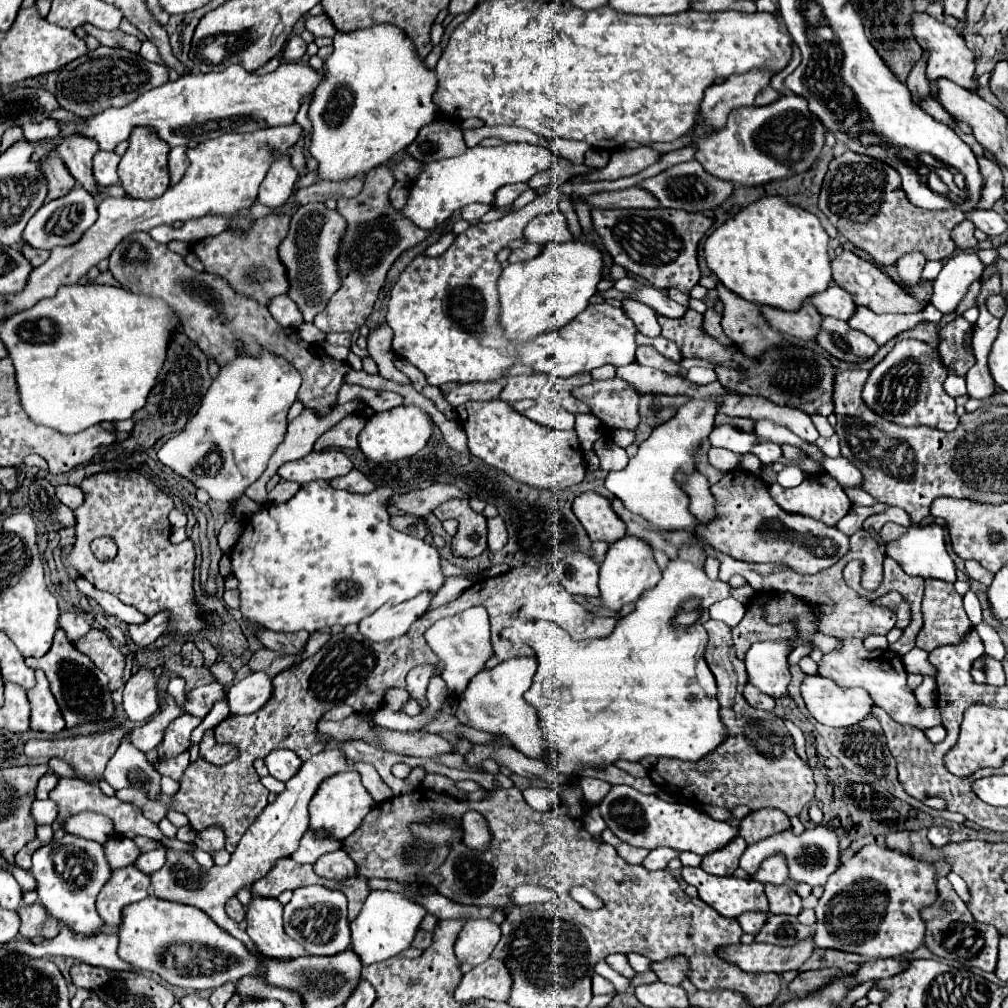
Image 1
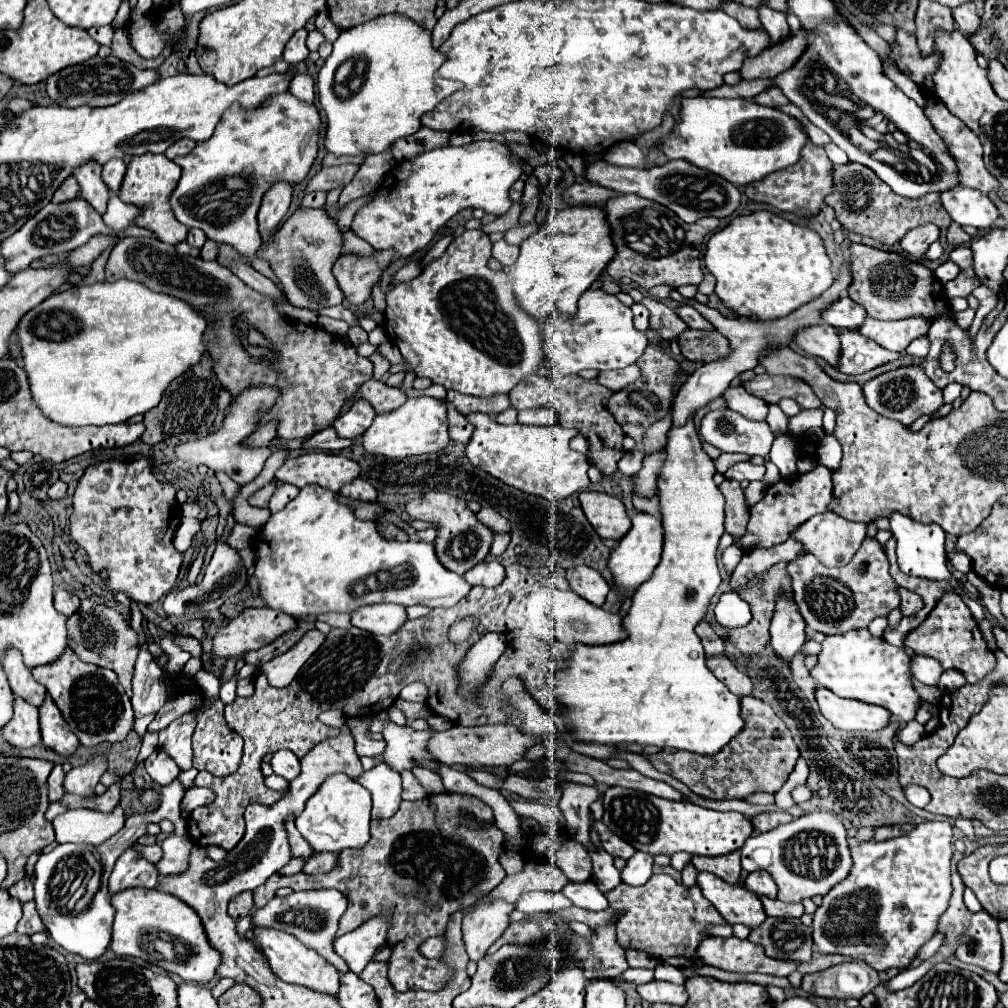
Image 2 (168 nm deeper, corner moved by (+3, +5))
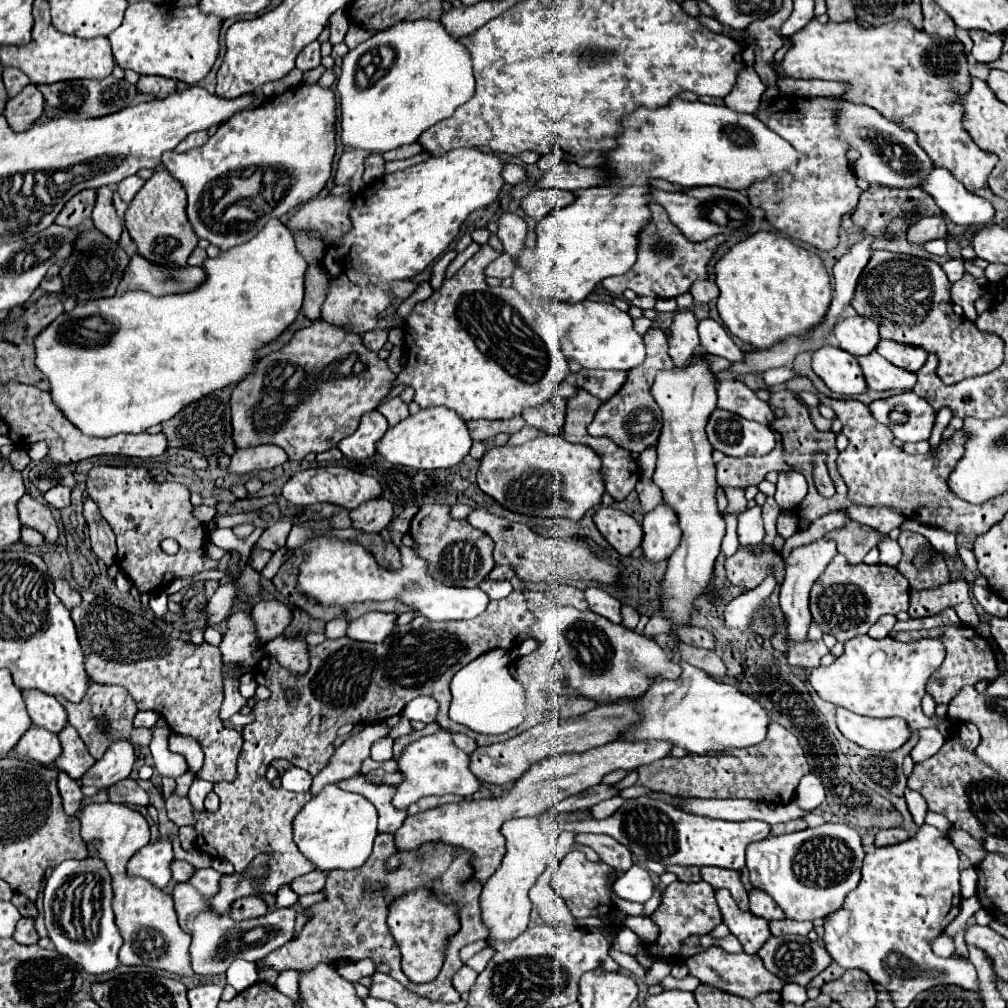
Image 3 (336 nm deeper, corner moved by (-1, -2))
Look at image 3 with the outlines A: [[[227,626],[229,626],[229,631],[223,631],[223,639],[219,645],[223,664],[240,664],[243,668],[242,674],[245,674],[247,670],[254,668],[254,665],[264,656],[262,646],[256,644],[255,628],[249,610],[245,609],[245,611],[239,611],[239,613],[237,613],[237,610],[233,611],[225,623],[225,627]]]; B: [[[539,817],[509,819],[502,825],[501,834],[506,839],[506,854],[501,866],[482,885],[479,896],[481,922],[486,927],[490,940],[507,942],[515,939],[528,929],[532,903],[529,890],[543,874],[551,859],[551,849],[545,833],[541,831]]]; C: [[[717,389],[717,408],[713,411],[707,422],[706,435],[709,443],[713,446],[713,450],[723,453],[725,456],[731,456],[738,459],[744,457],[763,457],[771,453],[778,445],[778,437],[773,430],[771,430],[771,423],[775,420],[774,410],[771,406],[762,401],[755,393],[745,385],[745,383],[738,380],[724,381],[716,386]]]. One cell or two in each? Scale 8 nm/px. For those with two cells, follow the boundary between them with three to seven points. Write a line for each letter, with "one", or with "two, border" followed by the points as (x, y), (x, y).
A: one
B: one
C: two, border (717, 408), (722, 408), (747, 419), (769, 425)

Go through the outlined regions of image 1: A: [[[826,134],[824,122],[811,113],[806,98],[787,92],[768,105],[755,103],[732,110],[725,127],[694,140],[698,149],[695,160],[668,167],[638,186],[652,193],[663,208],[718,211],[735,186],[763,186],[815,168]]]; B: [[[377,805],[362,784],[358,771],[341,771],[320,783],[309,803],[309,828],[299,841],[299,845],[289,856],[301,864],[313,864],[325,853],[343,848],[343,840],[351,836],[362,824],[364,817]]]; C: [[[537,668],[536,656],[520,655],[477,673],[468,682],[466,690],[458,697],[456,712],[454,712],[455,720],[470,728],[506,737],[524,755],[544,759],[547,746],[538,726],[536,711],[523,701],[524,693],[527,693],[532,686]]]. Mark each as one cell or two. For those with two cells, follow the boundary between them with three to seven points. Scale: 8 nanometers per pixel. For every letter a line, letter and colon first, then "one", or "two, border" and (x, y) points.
A: two, border (695, 160), (706, 171), (718, 178), (728, 180), (734, 186)
B: two, border (309, 828), (311, 827), (315, 830), (325, 829), (336, 838), (342, 840)
C: one

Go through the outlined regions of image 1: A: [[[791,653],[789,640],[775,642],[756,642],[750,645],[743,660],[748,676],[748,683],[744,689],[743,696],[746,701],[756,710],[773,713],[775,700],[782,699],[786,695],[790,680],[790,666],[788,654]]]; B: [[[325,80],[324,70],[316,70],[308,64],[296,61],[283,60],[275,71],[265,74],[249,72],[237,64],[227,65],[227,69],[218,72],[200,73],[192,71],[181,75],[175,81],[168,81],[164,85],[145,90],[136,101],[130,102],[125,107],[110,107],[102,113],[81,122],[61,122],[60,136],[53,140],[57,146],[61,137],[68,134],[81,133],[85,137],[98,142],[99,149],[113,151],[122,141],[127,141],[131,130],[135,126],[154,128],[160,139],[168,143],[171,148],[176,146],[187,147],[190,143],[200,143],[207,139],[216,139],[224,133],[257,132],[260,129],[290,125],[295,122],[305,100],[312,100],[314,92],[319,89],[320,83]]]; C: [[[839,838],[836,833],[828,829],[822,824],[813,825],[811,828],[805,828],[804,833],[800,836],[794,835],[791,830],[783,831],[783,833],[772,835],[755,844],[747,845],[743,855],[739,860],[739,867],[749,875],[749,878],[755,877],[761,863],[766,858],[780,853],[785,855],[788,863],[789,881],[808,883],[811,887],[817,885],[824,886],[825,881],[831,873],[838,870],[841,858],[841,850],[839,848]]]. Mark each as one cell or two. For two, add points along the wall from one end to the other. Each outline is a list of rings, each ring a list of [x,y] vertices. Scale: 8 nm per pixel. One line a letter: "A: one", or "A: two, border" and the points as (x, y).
A: two, border (749, 682), (762, 692), (774, 700)
B: one
C: one

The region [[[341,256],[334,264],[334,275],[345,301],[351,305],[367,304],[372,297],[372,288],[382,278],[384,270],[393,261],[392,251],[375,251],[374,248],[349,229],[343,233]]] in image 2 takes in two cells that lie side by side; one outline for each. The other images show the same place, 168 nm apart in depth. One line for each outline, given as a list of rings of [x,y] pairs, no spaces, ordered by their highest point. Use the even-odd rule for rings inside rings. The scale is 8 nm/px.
[[[351,229],[343,233],[343,245],[341,248],[341,255],[344,256],[353,253],[358,257],[371,257],[376,252],[366,240],[356,236]]]
[[[376,251],[371,257],[341,255],[334,264],[334,275],[345,301],[351,305],[367,304],[372,288],[393,261],[392,251]]]

